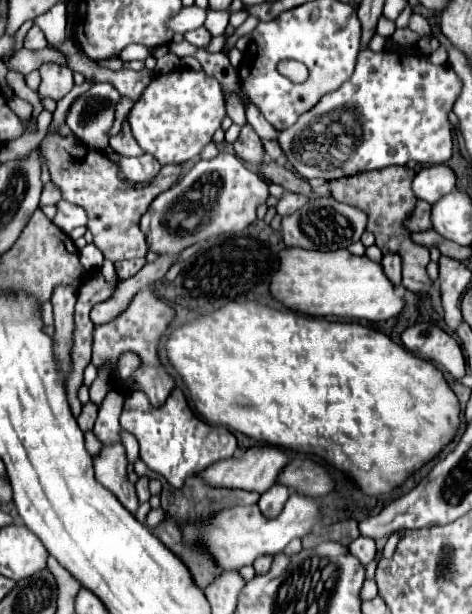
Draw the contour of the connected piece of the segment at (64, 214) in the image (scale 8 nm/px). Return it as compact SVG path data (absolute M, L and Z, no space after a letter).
M58 201L56 203L56 217L54 223L64 231L70 233L78 225L86 225L86 211L78 205L72 205L68 201Z

